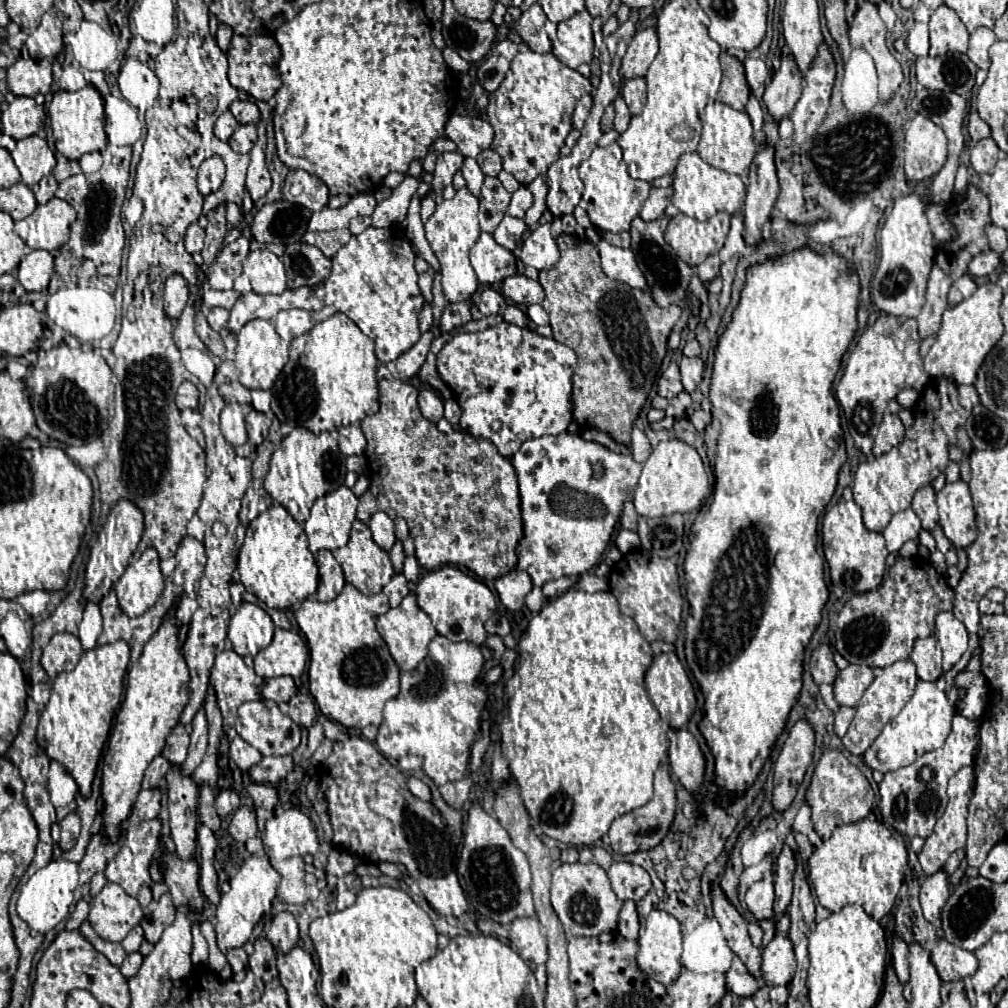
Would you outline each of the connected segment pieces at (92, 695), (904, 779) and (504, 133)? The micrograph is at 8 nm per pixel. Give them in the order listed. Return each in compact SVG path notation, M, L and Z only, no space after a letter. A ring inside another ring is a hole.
M126 641L102 645L86 651L72 671L60 673L54 679L54 689L44 713L40 715L36 743L52 759L58 761L76 781L80 797L88 799L92 779L108 739L114 711L120 707L124 691L124 675L130 661L130 647Z
M954 707L952 731L944 747L924 753L912 765L884 775L884 781L880 783L880 813L886 827L896 829L906 837L918 835L926 839L928 835L932 835L934 823L938 817L942 817L948 803L948 779L954 777L962 767L974 763L974 757L980 747L980 725L982 719L968 719L960 713L958 707Z
M518 53L512 59L506 79L490 95L488 103L488 121L494 129L492 149L502 157L504 171L512 173L522 185L544 175L560 157L558 151L572 131L572 111L576 101L591 91L589 79L562 65L552 53Z

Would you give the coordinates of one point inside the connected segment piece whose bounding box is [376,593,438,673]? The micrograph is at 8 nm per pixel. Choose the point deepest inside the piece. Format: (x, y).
(407, 630)

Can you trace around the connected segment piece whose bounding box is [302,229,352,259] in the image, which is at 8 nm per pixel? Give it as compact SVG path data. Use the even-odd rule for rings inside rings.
M340 229L340 231L324 231L324 233L306 233L302 237L302 243L308 243L308 245L314 245L318 247L328 259L332 259L336 255L336 251L346 245L350 241L352 233L348 229Z

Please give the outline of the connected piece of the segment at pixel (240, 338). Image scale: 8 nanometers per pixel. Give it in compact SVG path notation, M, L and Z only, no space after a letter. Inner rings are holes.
M266 319L248 321L240 329L240 333L236 335L236 341L238 341L238 347L236 347L234 365L240 371L242 385L248 387L248 389L270 389L274 385L276 377L280 375L282 367L288 363L290 343L280 339L280 335L276 333L272 321L266 321Z

